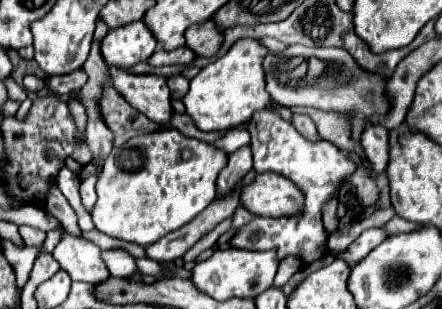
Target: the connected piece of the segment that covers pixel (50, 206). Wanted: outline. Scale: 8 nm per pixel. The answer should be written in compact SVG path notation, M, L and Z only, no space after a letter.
M53 185L53 191L47 195L47 211L59 219L59 223L63 223L65 233L81 237L81 229L77 225L77 215L71 209L69 201L65 199L65 195L59 191L57 185Z

